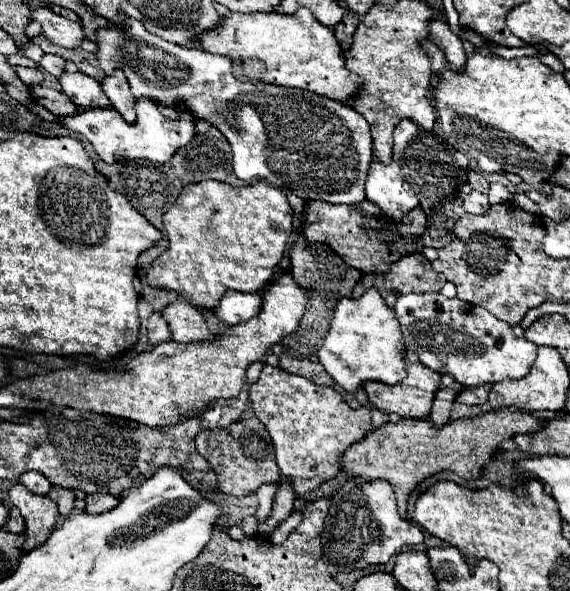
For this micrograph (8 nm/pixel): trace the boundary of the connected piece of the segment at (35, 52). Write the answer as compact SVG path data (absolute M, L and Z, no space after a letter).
M28 42L26 46L20 46L20 50L22 50L22 54L24 54L26 58L30 58L30 60L34 60L34 62L40 62L42 56L44 56L42 48L36 46L36 44L32 44L32 42Z

